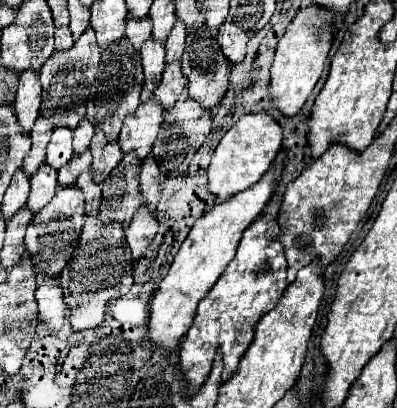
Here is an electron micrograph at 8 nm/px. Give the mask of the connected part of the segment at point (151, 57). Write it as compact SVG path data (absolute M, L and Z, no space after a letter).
M148 39L140 49L140 57L144 65L144 87L140 95L142 101L148 101L154 95L154 89L164 69L164 53L166 53L164 41L154 41L154 39Z

